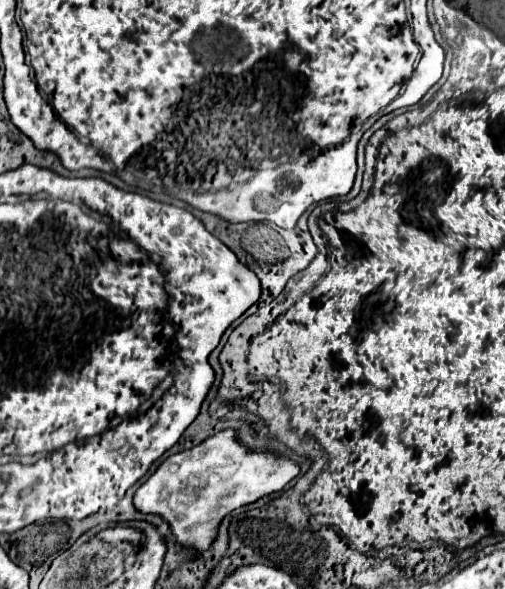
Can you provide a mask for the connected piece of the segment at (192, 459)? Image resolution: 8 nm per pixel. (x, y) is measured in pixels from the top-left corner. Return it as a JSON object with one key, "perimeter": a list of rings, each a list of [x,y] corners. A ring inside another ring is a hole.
{"perimeter":[[[220,431],[214,437],[206,439],[198,447],[190,451],[182,451],[174,455],[174,467],[166,467],[166,461],[154,471],[154,475],[142,483],[134,495],[134,505],[142,513],[160,513],[172,527],[172,533],[182,545],[192,545],[198,551],[204,551],[210,547],[216,535],[216,527],[222,521],[224,515],[234,511],[236,507],[242,507],[246,503],[254,503],[256,499],[282,491],[282,487],[298,475],[298,465],[288,459],[278,459],[270,455],[268,451],[254,451],[250,453],[246,447],[236,443],[234,431]]]}

